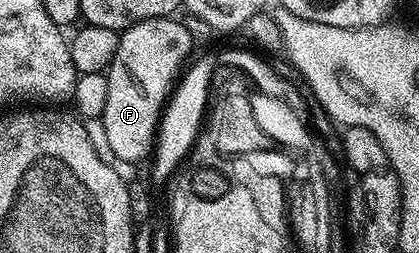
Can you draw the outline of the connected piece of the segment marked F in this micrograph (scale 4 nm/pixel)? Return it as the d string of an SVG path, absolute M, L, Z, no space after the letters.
M165 17L135 23L119 32L119 37L114 61L106 72L108 92L102 118L110 149L114 149L122 161L139 164L140 159L153 154L162 112L185 66L184 58L192 51L192 35L176 17Z

